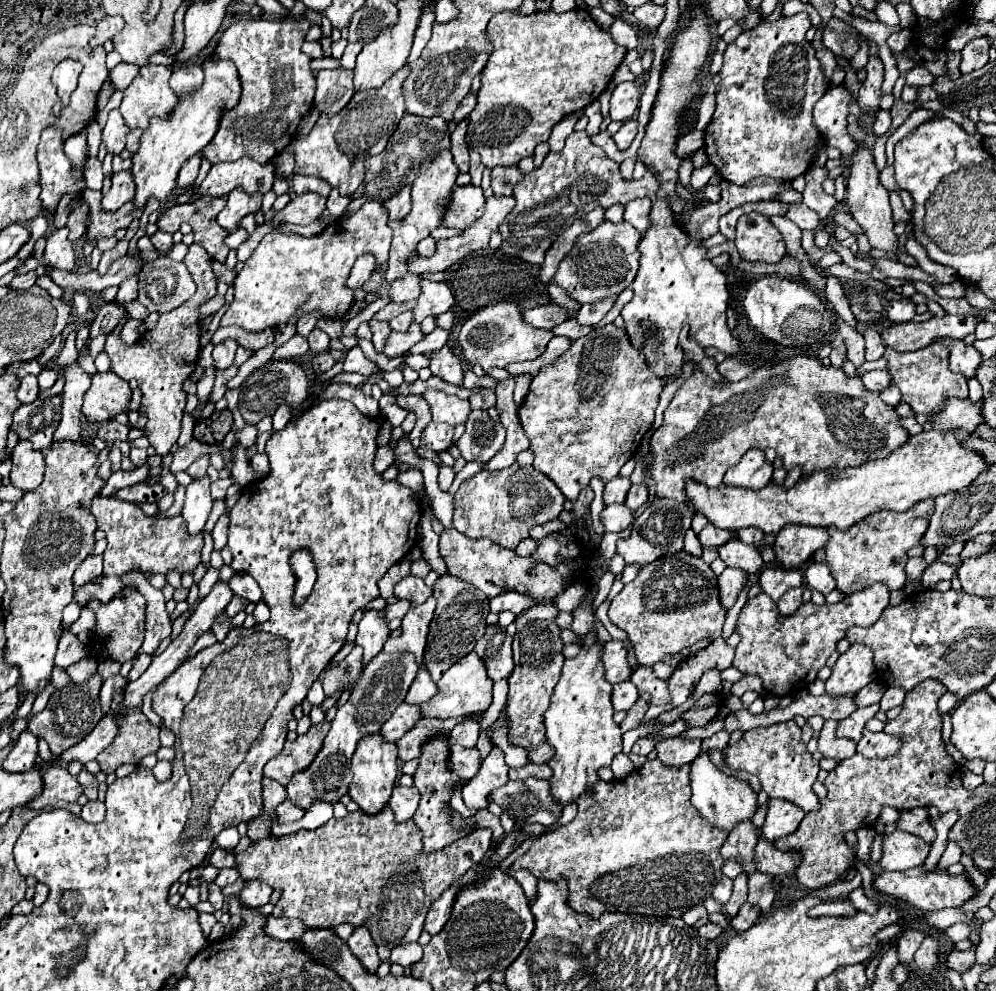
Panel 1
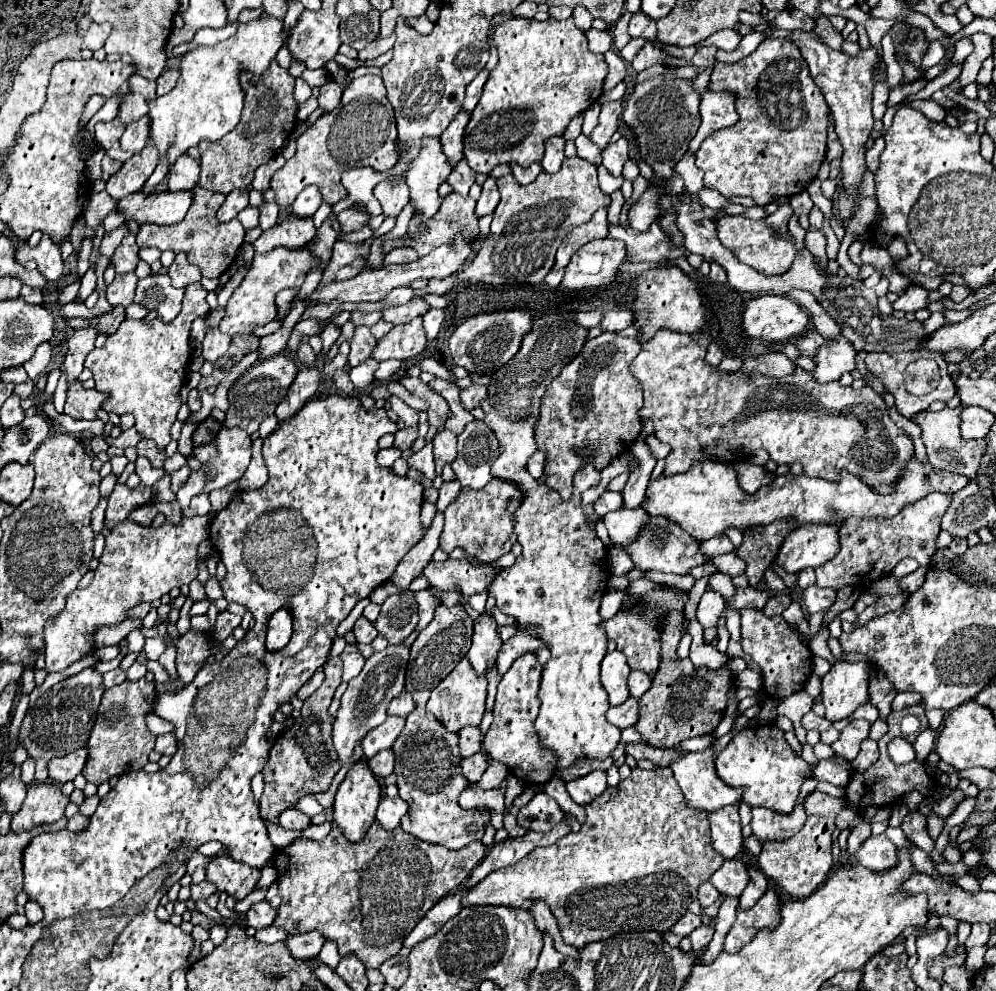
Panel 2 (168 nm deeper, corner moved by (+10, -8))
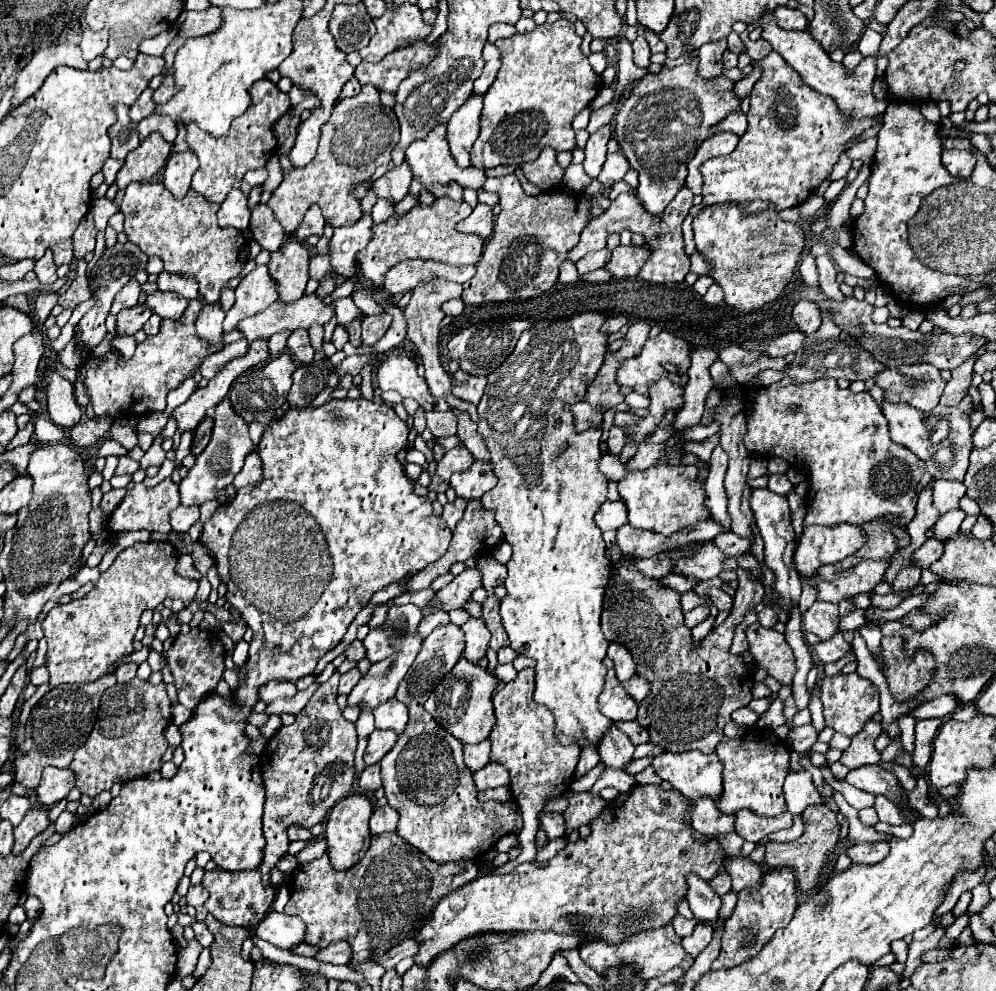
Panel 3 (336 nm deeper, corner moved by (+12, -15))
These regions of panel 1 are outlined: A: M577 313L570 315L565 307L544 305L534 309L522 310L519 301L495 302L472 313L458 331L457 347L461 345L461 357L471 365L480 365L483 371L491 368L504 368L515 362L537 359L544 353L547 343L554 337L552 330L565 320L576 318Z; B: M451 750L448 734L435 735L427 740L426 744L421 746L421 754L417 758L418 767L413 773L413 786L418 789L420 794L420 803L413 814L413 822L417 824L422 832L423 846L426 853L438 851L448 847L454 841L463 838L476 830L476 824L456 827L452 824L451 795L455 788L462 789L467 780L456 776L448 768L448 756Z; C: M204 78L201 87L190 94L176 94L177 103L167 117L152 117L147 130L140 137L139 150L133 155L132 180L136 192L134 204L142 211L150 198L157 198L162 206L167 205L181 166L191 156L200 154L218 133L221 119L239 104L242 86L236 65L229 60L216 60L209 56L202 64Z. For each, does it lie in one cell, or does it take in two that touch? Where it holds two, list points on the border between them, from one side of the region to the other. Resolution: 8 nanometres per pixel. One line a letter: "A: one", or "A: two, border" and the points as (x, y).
A: two, border (522, 310), (521, 315), (526, 322), (538, 328), (551, 331)
B: one
C: one

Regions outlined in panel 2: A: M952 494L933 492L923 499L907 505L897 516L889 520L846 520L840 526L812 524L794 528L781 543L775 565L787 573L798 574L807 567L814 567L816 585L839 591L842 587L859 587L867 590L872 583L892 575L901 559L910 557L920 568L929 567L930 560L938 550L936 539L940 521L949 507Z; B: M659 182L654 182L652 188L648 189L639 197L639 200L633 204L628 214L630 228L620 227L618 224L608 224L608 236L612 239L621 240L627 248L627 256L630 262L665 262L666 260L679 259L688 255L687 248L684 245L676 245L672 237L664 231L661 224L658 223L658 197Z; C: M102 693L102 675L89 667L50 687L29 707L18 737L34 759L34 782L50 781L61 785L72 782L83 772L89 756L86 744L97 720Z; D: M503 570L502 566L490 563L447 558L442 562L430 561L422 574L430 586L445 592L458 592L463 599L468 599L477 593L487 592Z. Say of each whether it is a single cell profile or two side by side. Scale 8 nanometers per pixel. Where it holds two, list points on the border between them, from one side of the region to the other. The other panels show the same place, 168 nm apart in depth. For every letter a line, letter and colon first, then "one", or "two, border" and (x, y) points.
A: two, border (838, 526), (838, 547), (836, 553), (823, 564), (814, 568)
B: two, border (657, 220), (645, 231), (630, 228)
C: two, border (85, 746), (79, 746), (62, 756), (54, 757), (46, 765), (49, 780)
D: one

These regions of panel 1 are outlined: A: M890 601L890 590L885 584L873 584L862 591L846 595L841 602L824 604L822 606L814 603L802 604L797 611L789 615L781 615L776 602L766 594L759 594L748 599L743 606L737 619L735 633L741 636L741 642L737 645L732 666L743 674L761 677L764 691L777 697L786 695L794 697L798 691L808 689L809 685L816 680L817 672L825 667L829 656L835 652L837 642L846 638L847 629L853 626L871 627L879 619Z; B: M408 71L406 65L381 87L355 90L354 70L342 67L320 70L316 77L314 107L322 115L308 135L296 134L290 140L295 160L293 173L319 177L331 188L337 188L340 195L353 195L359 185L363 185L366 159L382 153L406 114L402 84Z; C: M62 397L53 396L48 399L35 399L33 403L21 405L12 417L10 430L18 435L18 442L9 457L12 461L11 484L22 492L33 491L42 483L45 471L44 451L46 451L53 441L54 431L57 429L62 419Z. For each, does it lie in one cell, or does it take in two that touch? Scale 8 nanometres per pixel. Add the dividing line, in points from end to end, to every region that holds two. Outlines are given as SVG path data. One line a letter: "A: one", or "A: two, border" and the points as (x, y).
A: one
B: two, border (356, 90), (348, 102), (334, 115), (322, 114)
C: two, border (18, 440), (27, 439), (36, 450), (42, 453)

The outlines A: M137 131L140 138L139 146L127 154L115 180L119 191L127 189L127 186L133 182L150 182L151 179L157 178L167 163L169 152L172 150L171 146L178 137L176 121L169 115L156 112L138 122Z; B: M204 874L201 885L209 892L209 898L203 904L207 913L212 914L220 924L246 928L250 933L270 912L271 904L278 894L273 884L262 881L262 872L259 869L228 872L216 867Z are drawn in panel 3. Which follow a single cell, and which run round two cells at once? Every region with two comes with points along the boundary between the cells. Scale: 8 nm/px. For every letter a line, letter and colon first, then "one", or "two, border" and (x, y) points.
A: two, border (140, 141), (152, 131), (157, 131), (171, 145)
B: one

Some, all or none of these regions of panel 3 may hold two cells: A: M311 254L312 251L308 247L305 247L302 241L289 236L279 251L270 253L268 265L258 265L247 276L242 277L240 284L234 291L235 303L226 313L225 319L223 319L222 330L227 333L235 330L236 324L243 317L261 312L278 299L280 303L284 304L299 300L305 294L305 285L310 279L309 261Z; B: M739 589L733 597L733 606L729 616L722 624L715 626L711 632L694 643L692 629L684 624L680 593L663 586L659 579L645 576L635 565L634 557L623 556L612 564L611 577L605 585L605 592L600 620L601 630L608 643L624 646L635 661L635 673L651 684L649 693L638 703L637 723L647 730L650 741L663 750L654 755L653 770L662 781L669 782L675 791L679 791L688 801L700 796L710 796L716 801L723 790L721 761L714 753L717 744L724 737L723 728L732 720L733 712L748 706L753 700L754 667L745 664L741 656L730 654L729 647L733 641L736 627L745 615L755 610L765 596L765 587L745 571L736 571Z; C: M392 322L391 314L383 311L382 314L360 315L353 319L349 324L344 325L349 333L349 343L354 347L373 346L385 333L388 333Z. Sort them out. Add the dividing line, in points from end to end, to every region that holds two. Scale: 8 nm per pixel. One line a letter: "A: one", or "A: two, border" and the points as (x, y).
A: two, border (268, 265), (268, 272), (275, 284), (278, 298)
B: two, border (663, 750), (672, 752), (698, 750), (705, 754), (713, 753)
C: two, border (364, 315), (361, 321), (360, 334), (362, 344)

